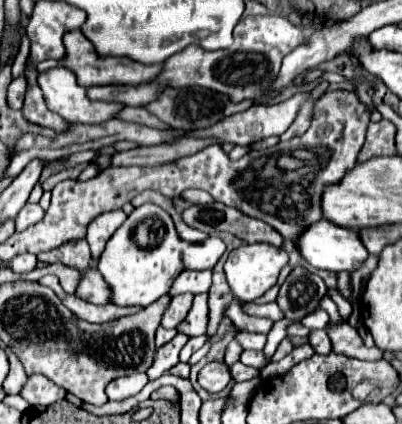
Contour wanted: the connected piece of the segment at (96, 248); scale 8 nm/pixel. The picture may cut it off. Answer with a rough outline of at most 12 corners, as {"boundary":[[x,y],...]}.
{"boundary":[[123,210],[101,214],[89,224],[87,242],[99,258],[107,240],[125,222]]}

